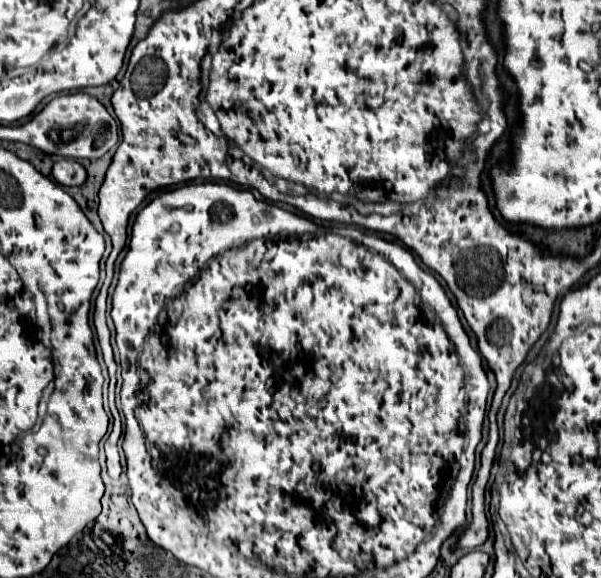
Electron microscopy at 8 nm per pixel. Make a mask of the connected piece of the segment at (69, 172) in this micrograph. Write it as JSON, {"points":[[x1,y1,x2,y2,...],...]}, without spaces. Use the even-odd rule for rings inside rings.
{"points":[[59,160,53,166,53,178,63,186,81,186,87,180,87,170,75,160]]}

